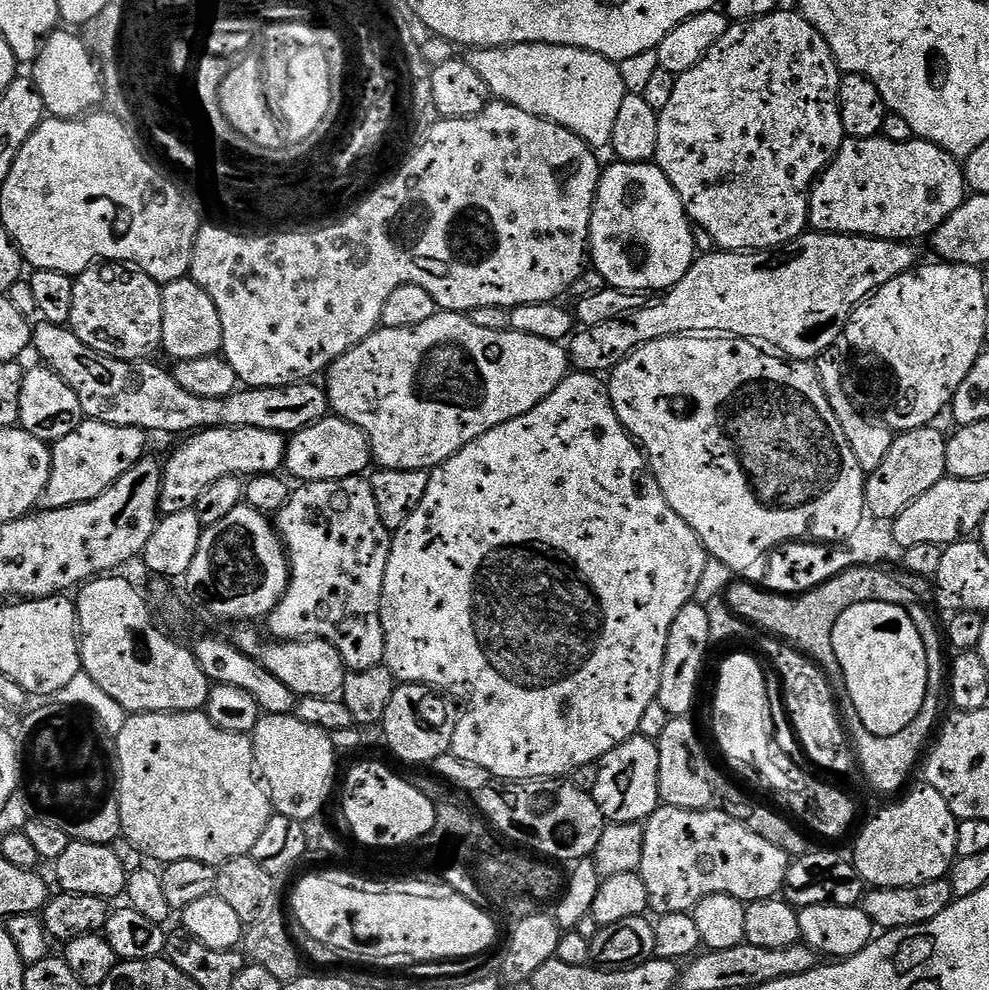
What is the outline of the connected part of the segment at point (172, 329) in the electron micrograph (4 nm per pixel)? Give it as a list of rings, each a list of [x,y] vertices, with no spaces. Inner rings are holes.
[[[191,278],[163,285],[162,348],[172,355],[173,361],[215,356],[222,349],[222,318],[218,318],[218,310],[210,294],[206,294],[206,290]]]

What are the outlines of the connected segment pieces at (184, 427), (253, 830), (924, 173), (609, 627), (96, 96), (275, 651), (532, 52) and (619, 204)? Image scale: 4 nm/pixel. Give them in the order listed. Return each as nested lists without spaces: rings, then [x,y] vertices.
[[[37,323],[32,330],[31,347],[41,356],[43,363],[78,394],[78,402],[82,406],[85,417],[98,422],[106,422],[114,426],[130,426],[141,428],[145,434],[152,432],[184,432],[191,434],[205,428],[257,428],[281,434],[300,432],[306,426],[318,423],[329,415],[328,396],[323,387],[316,382],[291,384],[285,388],[249,388],[232,392],[226,398],[198,398],[198,394],[189,394],[178,386],[171,371],[166,367],[159,368],[156,362],[133,362],[115,360],[103,356],[98,350],[90,350],[72,333],[71,327],[63,324]]]
[[[204,710],[198,712],[138,712],[129,715],[128,721],[114,738],[114,744],[116,744],[114,772],[118,777],[115,786],[116,791],[120,793],[120,831],[122,836],[137,847],[149,861],[150,859],[160,860],[159,863],[165,865],[193,860],[219,866],[228,860],[249,855],[254,842],[258,842],[258,838],[262,838],[262,830],[266,830],[266,822],[270,822],[274,809],[267,791],[258,779],[256,755],[252,749],[251,735],[222,730],[218,726],[214,726],[214,722]]]
[[[855,138],[845,139],[844,145],[838,150],[838,154],[833,158],[831,164],[820,173],[808,198],[808,223],[818,232],[835,232],[846,236],[872,236],[876,240],[899,240],[901,242],[916,242],[919,236],[931,237],[940,224],[946,222],[960,204],[966,199],[966,185],[964,183],[964,170],[958,163],[956,157],[944,152],[938,146],[930,142],[913,138],[902,142],[890,142],[883,138],[873,138],[871,140],[857,140]]]
[[[573,371],[564,377],[564,380],[549,396],[542,402],[538,402],[538,406],[534,406],[534,410],[530,410],[502,426],[494,426],[494,430],[474,438],[474,442],[462,446],[462,450],[458,450],[446,462],[442,462],[437,468],[428,472],[426,494],[422,494],[422,502],[418,502],[418,510],[414,510],[414,514],[410,514],[410,518],[406,518],[406,522],[402,522],[402,526],[395,529],[392,536],[390,558],[386,562],[386,578],[382,586],[382,602],[380,603],[380,621],[384,631],[384,664],[400,684],[426,684],[433,690],[447,694],[453,701],[455,701],[454,699],[461,700],[468,707],[468,713],[461,720],[459,717],[458,723],[453,727],[451,755],[462,758],[466,762],[474,762],[474,766],[482,766],[482,770],[486,770],[500,782],[564,778],[578,766],[596,764],[610,750],[614,750],[619,744],[639,733],[642,714],[646,714],[646,706],[657,703],[656,695],[660,685],[662,662],[666,658],[670,626],[674,622],[674,618],[678,618],[678,610],[693,603],[698,590],[698,582],[702,578],[702,570],[706,570],[709,559],[704,543],[696,537],[694,530],[690,530],[688,523],[666,502],[658,482],[652,477],[648,461],[640,445],[628,435],[628,431],[622,426],[612,405],[612,400],[608,396],[605,381],[599,375],[590,372]]]
[[[57,30],[40,46],[40,53],[30,79],[42,94],[45,113],[57,120],[75,120],[99,109],[104,104],[104,87],[100,85],[100,70],[88,53],[83,39],[75,31]]]
[[[255,627],[240,628],[234,637],[234,643],[241,652],[248,656],[258,657],[260,665],[278,682],[286,682],[292,693],[298,698],[301,696],[336,696],[343,689],[346,669],[344,660],[338,654],[338,650],[330,642],[325,640],[282,640],[268,642],[260,648],[260,636],[255,632]]]
[[[507,44],[504,48],[469,51],[466,59],[470,66],[474,66],[482,82],[486,82],[489,93],[497,101],[518,106],[518,110],[526,110],[526,114],[534,114],[578,134],[578,138],[582,138],[594,150],[607,149],[611,145],[614,122],[618,119],[618,109],[626,93],[619,67],[602,54],[557,44]]]
[[[612,162],[612,165],[605,167],[600,174],[600,185],[596,191],[596,205],[592,208],[592,230],[590,233],[590,260],[596,271],[600,272],[607,287],[617,288],[619,292],[642,292],[645,294],[663,293],[665,290],[675,286],[681,278],[690,270],[692,261],[697,259],[698,253],[694,246],[692,237],[693,225],[688,219],[688,212],[682,206],[674,186],[670,186],[670,178],[662,174],[662,170],[654,162],[647,164],[625,164],[623,162]]]

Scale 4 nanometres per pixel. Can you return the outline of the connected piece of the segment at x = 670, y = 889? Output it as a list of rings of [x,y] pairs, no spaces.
[[[667,806],[657,807],[656,811],[643,821],[644,841],[639,841],[638,850],[642,854],[642,860],[638,869],[642,882],[646,886],[646,894],[648,895],[648,907],[653,913],[665,916],[666,914],[674,914],[675,912],[691,913],[696,907],[696,903],[702,898],[713,896],[714,894],[726,894],[733,896],[745,902],[753,900],[770,900],[779,893],[781,885],[784,884],[786,870],[790,863],[790,858],[782,850],[778,850],[778,846],[770,846],[770,842],[766,842],[766,838],[758,838],[758,834],[750,834],[750,830],[746,830],[746,826],[742,826],[734,818],[730,818],[723,810],[705,810],[702,812],[691,812],[685,808],[670,808]]]

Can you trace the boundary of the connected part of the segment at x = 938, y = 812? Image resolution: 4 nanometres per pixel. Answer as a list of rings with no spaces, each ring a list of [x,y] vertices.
[[[927,786],[916,788],[901,804],[892,804],[884,808],[864,829],[856,840],[854,863],[856,873],[865,885],[872,888],[909,888],[925,884],[931,880],[942,880],[947,877],[956,855],[956,815],[946,806],[946,798],[938,790]]]

